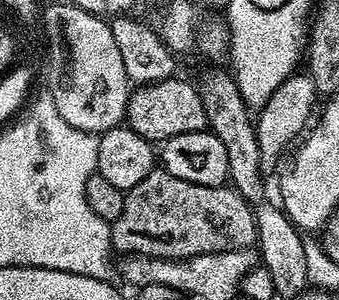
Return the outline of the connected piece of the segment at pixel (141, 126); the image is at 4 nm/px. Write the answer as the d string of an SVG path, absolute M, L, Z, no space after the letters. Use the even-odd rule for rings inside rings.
M171 77L159 83L138 85L130 92L130 100L126 102L125 122L140 137L149 139L155 145L161 145L166 140L180 133L196 133L207 130L204 103L197 86L186 79Z

